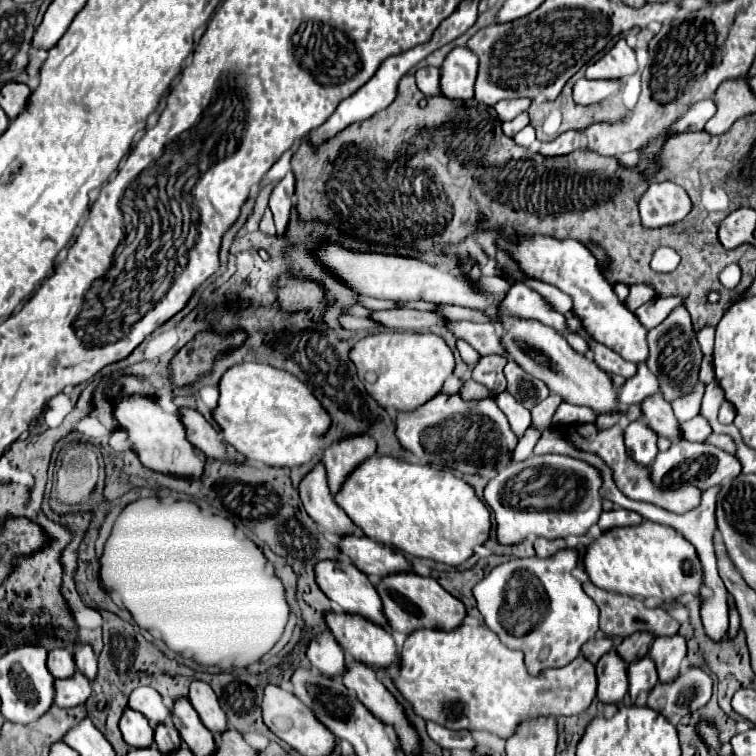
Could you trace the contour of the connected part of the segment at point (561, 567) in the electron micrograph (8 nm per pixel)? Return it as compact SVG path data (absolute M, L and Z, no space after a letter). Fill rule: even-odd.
M563 548L549 558L511 558L505 564L495 566L475 588L473 596L485 624L501 638L501 642L513 650L525 654L525 664L531 674L541 672L543 668L559 668L569 664L579 656L581 646L595 636L599 630L599 608L583 592L581 582L573 576L573 570L579 564L579 550Z

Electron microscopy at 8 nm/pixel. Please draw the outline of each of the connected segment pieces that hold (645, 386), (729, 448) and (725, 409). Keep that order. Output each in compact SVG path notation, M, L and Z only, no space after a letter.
M639 364L637 374L633 378L629 378L625 382L623 390L619 392L623 406L641 404L645 398L655 396L655 394L659 394L659 380L657 380L657 376L653 376L649 372L647 364Z
M711 434L707 442L713 444L713 446L717 446L717 448L721 448L721 450L725 450L725 452L729 452L729 454L737 452L735 440L731 436L727 436L727 434Z
M723 400L721 408L719 408L719 422L721 422L721 424L731 424L731 422L733 422L733 416L735 416L733 404L727 402L727 400Z

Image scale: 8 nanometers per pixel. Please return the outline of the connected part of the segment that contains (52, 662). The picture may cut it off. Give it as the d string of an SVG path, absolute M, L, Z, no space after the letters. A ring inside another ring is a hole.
M55 648L53 652L49 652L47 668L49 668L49 672L53 672L55 678L73 676L75 674L75 658L73 658L73 654L69 650Z

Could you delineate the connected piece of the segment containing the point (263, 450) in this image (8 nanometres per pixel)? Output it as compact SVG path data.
M245 362L227 370L219 382L221 398L213 412L221 426L223 440L251 462L275 468L297 468L319 452L319 440L333 420L313 392L297 376L267 366Z

